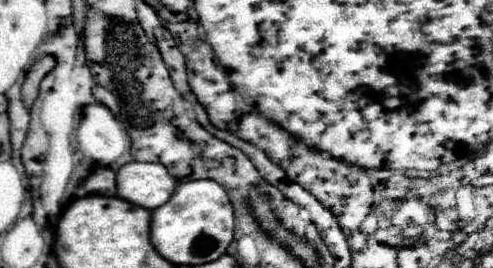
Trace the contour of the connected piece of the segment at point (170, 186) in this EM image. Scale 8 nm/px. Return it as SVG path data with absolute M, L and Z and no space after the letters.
M129 162L117 170L117 196L147 210L167 202L177 188L177 180L161 164Z

